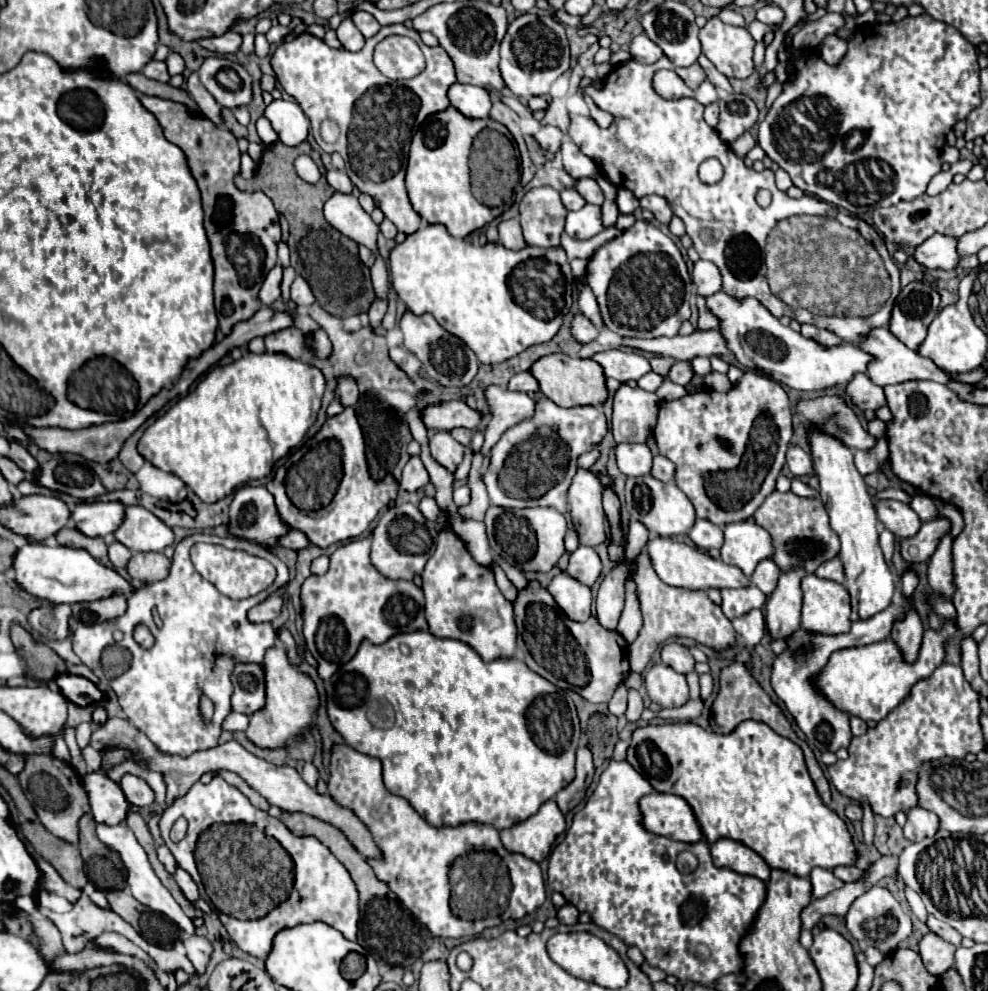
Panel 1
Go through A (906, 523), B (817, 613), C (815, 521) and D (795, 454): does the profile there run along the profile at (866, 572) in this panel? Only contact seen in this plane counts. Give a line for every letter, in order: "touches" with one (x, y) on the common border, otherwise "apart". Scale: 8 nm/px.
A: touches (876, 513)
B: touches (846, 588)
C: touches (830, 524)
D: touches (813, 463)

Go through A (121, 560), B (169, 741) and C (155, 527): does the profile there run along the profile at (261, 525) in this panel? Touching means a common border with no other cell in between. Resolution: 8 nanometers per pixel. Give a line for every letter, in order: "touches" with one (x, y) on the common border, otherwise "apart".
A: apart
B: touches (250, 541)
C: apart

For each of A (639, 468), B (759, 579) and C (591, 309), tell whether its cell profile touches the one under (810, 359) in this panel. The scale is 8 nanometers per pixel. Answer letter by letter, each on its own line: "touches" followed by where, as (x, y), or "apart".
A: apart
B: apart
C: apart

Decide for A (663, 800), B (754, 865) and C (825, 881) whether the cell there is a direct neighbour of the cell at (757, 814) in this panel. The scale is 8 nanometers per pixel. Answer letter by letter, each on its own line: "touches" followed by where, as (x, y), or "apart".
A: touches (690, 807)
B: touches (745, 845)
C: touches (820, 867)

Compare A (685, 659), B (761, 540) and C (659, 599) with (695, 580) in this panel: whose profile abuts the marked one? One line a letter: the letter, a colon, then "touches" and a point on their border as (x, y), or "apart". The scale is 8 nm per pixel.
A: apart
B: touches (736, 567)
C: touches (664, 581)

